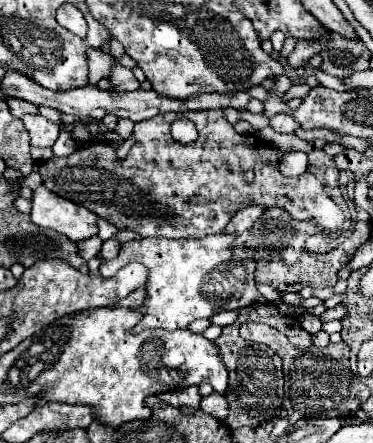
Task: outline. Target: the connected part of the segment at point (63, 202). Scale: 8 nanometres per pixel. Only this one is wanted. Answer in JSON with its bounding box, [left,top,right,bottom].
[30,185,98,241]

